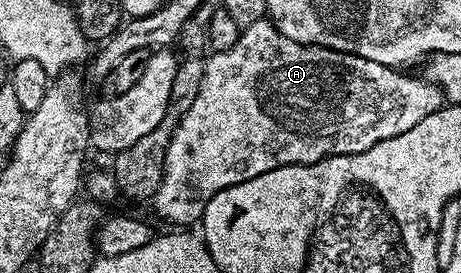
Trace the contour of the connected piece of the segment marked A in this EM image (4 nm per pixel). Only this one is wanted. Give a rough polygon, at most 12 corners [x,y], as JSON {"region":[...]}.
{"region":[[263,21],[213,52],[152,206],[365,155],[434,83]]}

